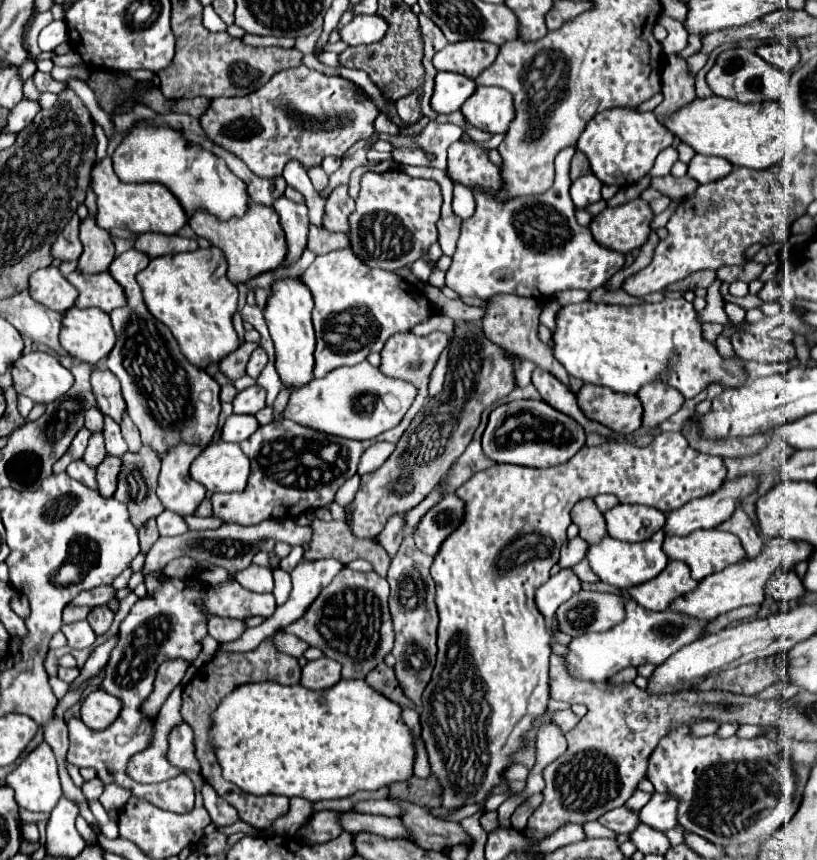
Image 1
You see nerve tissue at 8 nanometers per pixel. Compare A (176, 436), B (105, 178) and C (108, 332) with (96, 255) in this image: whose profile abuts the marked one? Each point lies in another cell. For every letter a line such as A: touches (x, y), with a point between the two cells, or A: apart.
A: touches (111, 262)
B: touches (98, 225)
C: apart

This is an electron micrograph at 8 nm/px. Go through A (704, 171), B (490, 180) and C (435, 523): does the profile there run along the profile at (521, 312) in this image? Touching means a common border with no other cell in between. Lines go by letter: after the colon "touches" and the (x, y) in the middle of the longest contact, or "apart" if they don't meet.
A: apart
B: touches (515, 295)
C: apart

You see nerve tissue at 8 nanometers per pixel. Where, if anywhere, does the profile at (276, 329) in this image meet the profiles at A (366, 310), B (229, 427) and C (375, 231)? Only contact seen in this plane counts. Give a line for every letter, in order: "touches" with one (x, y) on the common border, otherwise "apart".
A: touches (312, 323)
B: apart
C: apart

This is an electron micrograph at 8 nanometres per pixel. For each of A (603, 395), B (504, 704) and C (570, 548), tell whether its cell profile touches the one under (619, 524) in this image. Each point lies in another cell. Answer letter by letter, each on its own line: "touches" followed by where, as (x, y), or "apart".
A: apart
B: touches (644, 505)
C: apart

